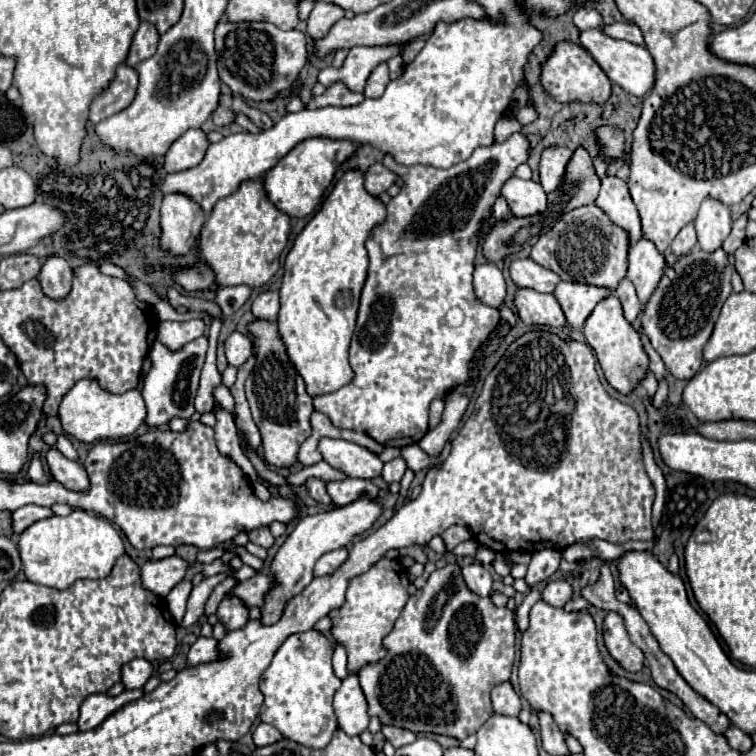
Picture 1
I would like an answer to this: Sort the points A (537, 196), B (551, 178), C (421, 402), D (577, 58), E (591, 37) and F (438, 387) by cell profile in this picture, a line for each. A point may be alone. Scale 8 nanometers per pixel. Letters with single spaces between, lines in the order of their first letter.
A
B
C F
D
E

